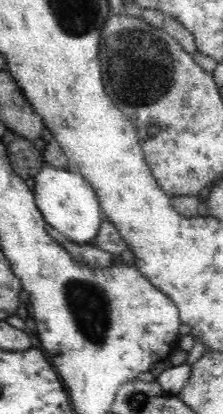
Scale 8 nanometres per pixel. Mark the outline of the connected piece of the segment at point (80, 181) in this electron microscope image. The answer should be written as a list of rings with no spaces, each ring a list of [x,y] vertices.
[[[43,163],[41,171],[35,175],[33,193],[35,193],[41,215],[55,231],[59,231],[61,235],[69,237],[73,243],[79,243],[79,245],[93,243],[93,239],[99,233],[99,227],[103,223],[103,207],[99,203],[99,197],[93,191],[93,187],[85,181],[83,175]]]

